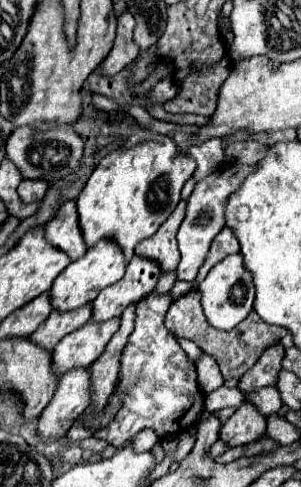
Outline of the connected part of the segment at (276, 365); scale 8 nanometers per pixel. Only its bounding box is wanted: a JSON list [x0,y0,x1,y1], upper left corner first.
[239,344,285,392]

